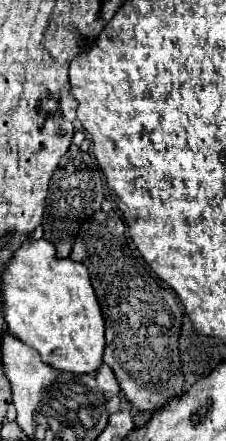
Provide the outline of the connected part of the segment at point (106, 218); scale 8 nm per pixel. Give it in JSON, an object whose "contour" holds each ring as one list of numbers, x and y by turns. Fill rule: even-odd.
{"contour":[[97,212,91,216,89,226,81,230,73,244,73,252,69,256,75,262,83,262,89,270,91,284,95,288,97,300,101,304,101,312,105,318,105,354,103,362,111,366,125,392,127,400,141,412,157,412,167,402,181,398,185,392,185,372,181,366,179,356,179,336,183,326,183,308,171,288,163,288,163,282,153,274,147,272,147,266,141,258,137,258,125,238,125,224,115,212]]}

